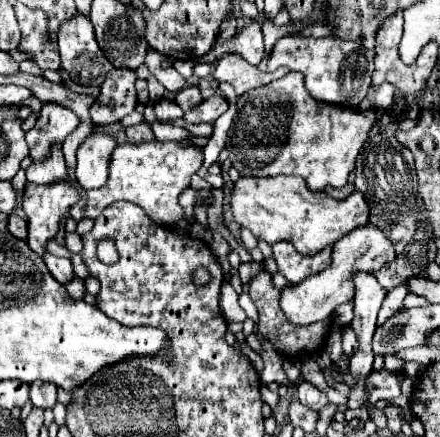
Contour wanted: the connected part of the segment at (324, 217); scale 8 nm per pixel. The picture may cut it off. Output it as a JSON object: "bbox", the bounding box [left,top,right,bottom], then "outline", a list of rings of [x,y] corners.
{"bbox":[230,177,370,255],"outline":[[[240,177],[230,191],[230,205],[236,223],[250,229],[256,239],[270,245],[288,241],[302,255],[314,255],[324,247],[332,247],[340,237],[370,221],[370,207],[360,191],[354,191],[344,201],[336,201],[326,193],[310,193],[302,177]]]}

